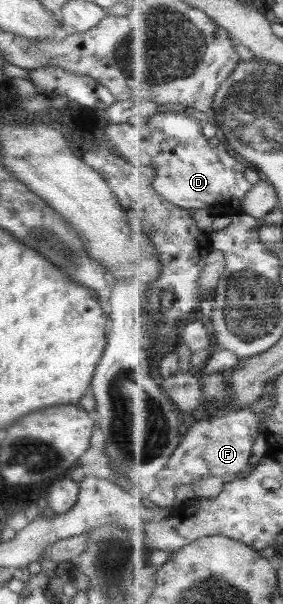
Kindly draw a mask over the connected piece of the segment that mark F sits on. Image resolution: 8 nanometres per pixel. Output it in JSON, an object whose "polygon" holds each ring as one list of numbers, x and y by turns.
{"polygon":[[249,408,232,410,206,420,194,422,183,437,179,448,171,455,167,467,159,473,159,484,148,494,160,509,169,509,174,503,174,493,179,485,192,485,203,477,223,477,226,483,249,469,253,447,259,435,266,434,266,427,260,428,260,419,265,423,267,412,254,413]]}

